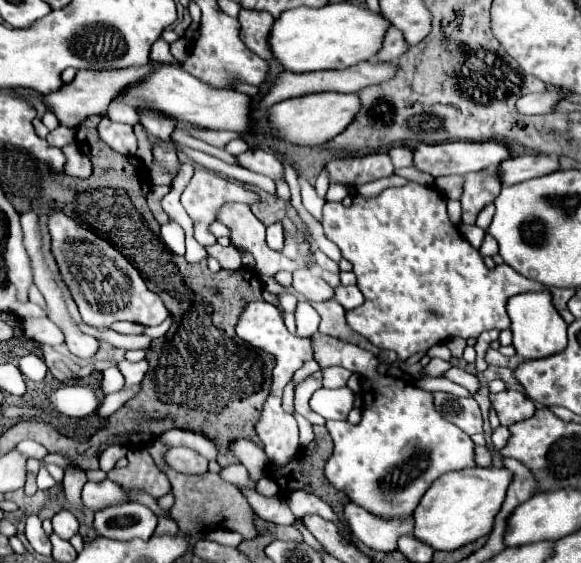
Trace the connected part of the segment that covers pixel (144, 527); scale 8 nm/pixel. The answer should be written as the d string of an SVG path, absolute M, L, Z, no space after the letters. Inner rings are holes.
M139 502L109 506L95 512L95 530L113 540L149 540L155 532L157 516Z

